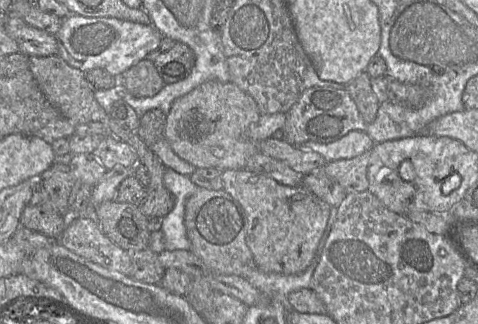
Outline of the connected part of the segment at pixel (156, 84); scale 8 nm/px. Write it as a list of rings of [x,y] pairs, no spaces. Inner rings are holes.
[[[148,59],[123,72],[118,77],[118,83],[137,98],[151,98],[166,85],[154,63]]]

